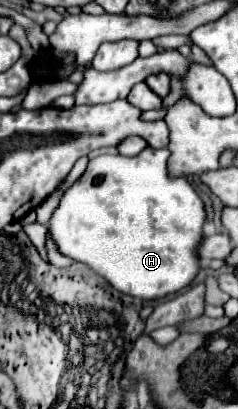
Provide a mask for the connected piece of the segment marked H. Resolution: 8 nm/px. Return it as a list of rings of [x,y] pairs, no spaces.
[[[146,146],[140,154],[130,158],[114,154],[90,160],[84,174],[62,196],[48,224],[62,254],[86,264],[122,294],[140,300],[158,300],[174,294],[190,286],[200,272],[196,250],[204,238],[202,226],[206,224],[206,208],[184,176],[170,176],[168,158],[168,148]]]

